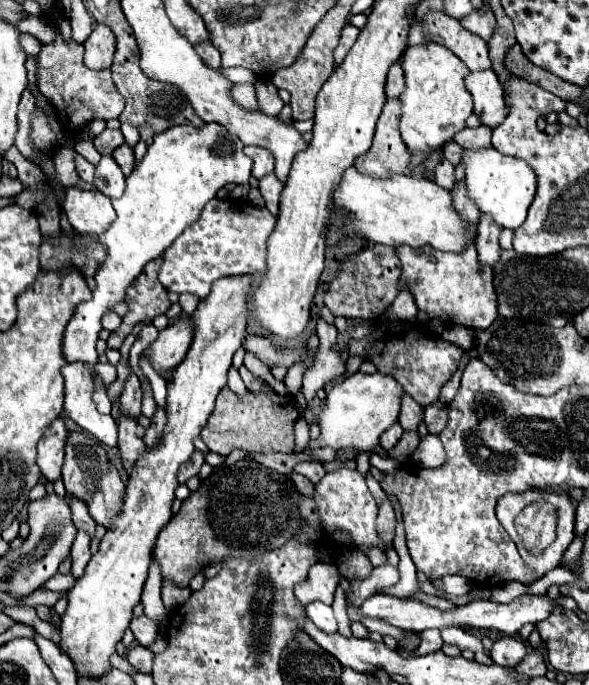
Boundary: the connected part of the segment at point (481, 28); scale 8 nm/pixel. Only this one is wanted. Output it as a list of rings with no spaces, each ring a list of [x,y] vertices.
[[[489,8],[473,10],[471,14],[467,14],[467,18],[463,18],[461,26],[489,42],[491,34],[493,34],[493,28],[495,28],[495,16],[493,16],[493,12]]]

